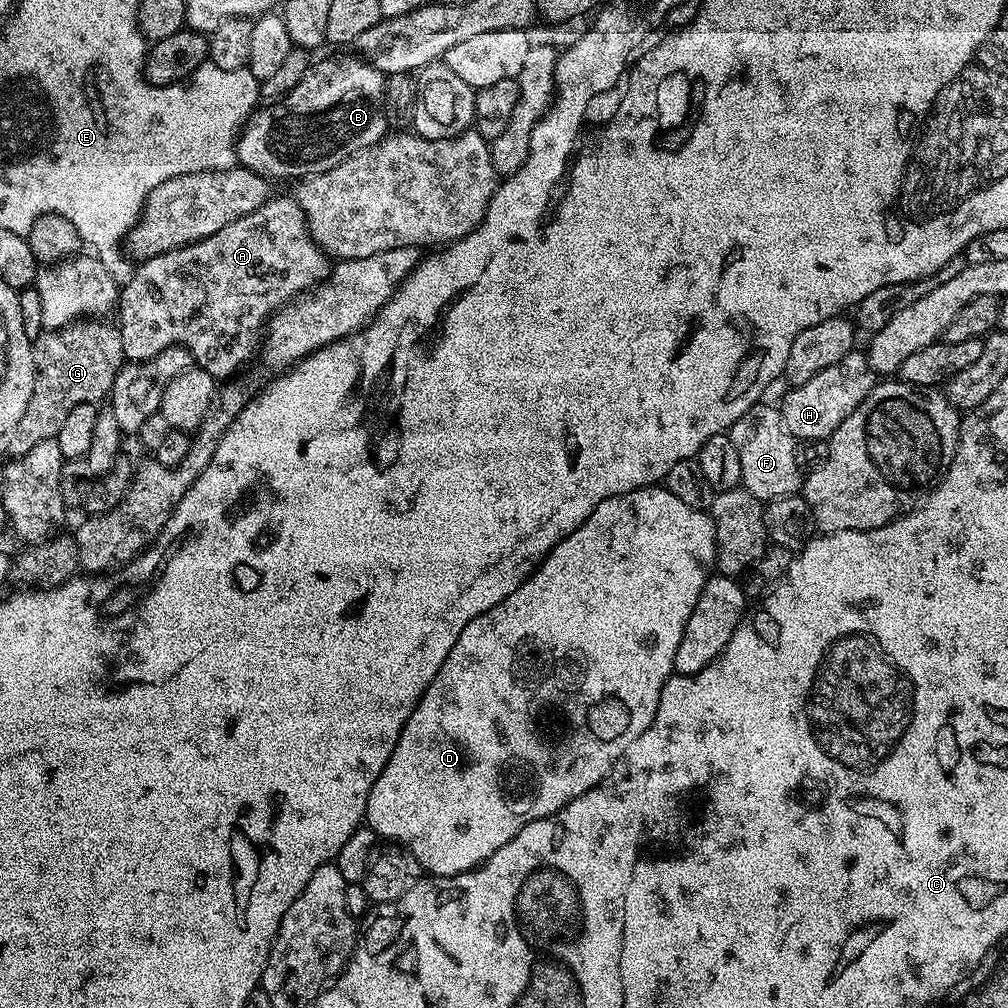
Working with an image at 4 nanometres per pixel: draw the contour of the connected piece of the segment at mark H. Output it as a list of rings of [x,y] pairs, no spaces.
[[[853,350],[842,358],[842,362],[834,362],[834,366],[826,366],[822,374],[814,374],[810,382],[789,387],[784,401],[778,404],[780,417],[786,430],[794,439],[827,440],[854,414],[854,410],[872,393],[874,387],[874,371],[868,364],[867,355],[863,351]]]

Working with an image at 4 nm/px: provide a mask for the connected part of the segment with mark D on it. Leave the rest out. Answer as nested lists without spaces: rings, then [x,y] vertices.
[[[653,486],[639,488],[614,498],[606,498],[566,538],[557,542],[540,562],[539,568],[528,579],[523,580],[498,606],[486,610],[454,642],[454,650],[442,662],[442,670],[432,679],[432,684],[422,694],[418,706],[410,714],[378,782],[370,790],[367,827],[373,828],[377,837],[388,842],[403,844],[418,858],[421,869],[433,876],[456,876],[459,872],[470,872],[489,860],[495,852],[502,850],[522,826],[538,818],[546,818],[564,808],[574,798],[586,794],[610,774],[610,770],[622,758],[622,754],[654,722],[658,710],[658,698],[662,686],[673,675],[674,650],[682,642],[690,610],[702,594],[708,577],[713,575],[716,562],[716,531],[711,515],[707,511],[686,506],[686,502],[674,498],[667,488]]]

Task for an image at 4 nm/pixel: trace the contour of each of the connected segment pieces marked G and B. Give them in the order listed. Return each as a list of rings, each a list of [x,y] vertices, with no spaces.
[[[85,318],[75,324],[67,324],[64,328],[45,330],[32,346],[32,357],[36,367],[36,381],[34,390],[30,394],[30,402],[26,406],[26,414],[22,414],[22,422],[14,426],[14,434],[10,434],[6,449],[9,457],[15,458],[26,454],[26,450],[34,450],[38,442],[54,440],[58,430],[62,430],[62,422],[66,422],[70,410],[79,404],[99,405],[100,399],[107,397],[114,386],[114,378],[120,373],[126,361],[122,350],[120,329],[115,323],[104,324],[100,318]]]
[[[355,58],[356,60],[320,60],[309,63],[306,74],[302,74],[302,82],[298,82],[298,86],[294,86],[294,90],[290,90],[290,94],[286,94],[281,100],[269,103],[267,106],[260,106],[253,111],[252,115],[244,121],[236,138],[236,158],[241,168],[248,168],[252,172],[267,178],[269,181],[288,180],[291,176],[295,178],[307,178],[316,176],[319,172],[326,170],[334,170],[334,166],[338,166],[342,162],[346,162],[346,158],[350,158],[354,154],[358,154],[362,150],[366,150],[370,146],[374,146],[379,140],[384,139],[389,131],[388,114],[386,111],[386,76],[385,73],[379,72],[374,65],[369,64],[363,58]]]

